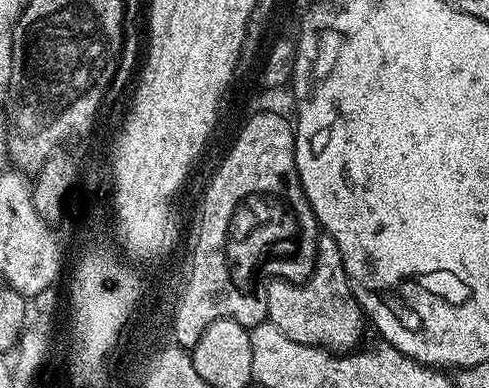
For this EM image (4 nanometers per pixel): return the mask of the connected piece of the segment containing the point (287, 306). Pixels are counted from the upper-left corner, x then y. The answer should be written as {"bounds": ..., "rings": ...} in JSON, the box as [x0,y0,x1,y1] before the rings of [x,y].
{"bounds":[264,234,367,353],"rings":[[[322,234],[317,240],[317,263],[309,279],[304,283],[275,279],[264,290],[267,293],[268,322],[273,323],[283,337],[291,337],[291,341],[299,345],[324,347],[341,353],[357,345],[352,343],[360,341],[365,327],[367,331],[365,312],[353,296],[353,286],[349,284],[339,245],[335,245],[330,235]]]}

